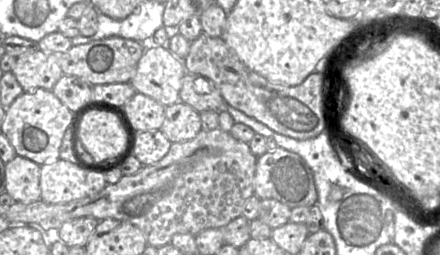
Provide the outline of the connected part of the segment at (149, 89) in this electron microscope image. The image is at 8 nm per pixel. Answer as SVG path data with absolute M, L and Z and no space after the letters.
M148 43L130 83L136 92L170 106L180 101L185 74L184 62L169 48Z

